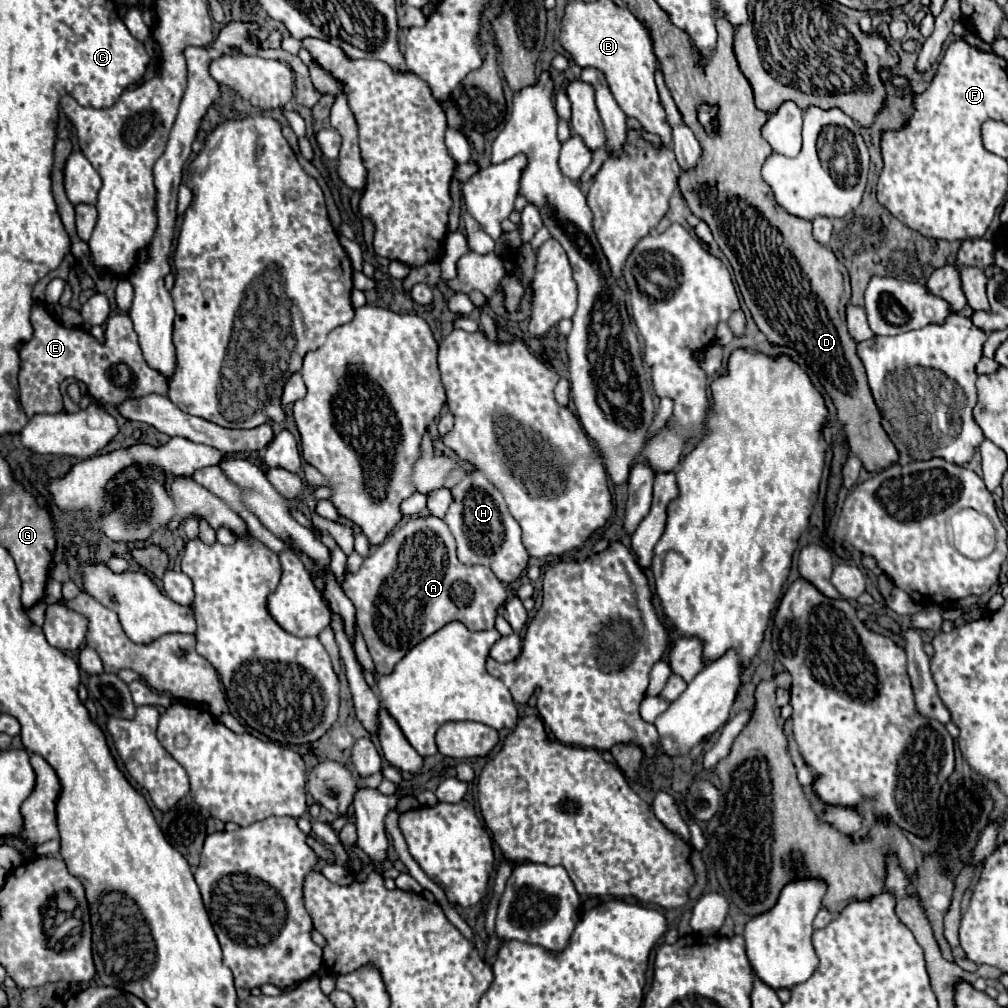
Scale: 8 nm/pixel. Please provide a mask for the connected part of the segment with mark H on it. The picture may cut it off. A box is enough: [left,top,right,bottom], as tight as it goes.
[444,470,530,584]

